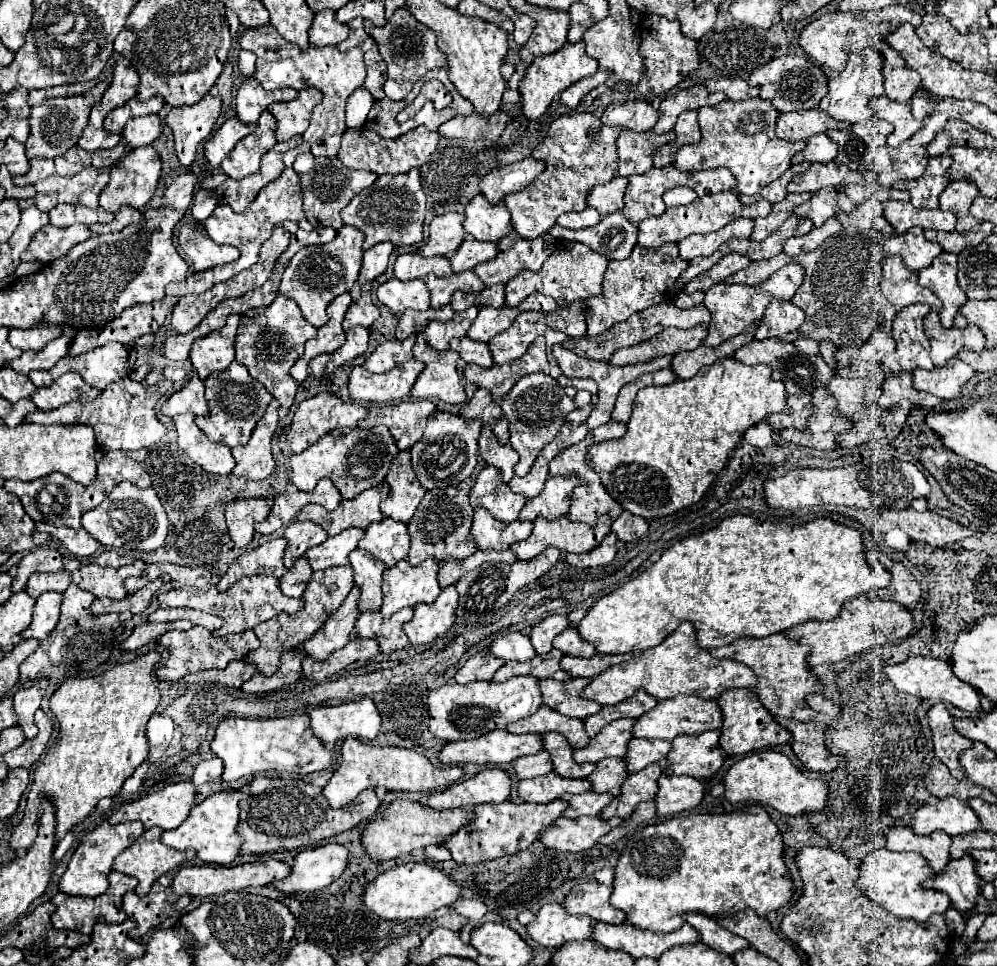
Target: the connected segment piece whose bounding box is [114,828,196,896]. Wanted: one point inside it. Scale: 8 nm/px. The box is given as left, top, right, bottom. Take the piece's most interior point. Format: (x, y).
(147, 859)

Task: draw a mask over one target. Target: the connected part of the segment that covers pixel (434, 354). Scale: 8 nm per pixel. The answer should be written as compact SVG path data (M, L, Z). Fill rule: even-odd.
M418 334L414 344L414 358L424 362L426 368L410 392L412 398L440 398L448 404L466 404L466 392L456 370L456 362L460 358L458 352L438 352L426 344L424 334Z

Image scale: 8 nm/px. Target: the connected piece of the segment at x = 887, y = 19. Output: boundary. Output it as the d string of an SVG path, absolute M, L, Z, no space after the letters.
M886 6L876 12L834 12L834 14L824 14L818 20L812 20L800 34L800 46L808 56L812 56L820 66L826 66L834 72L842 72L846 66L846 60L852 52L864 50L868 46L874 46L878 42L884 42L890 32L894 32L900 24L910 22L914 26L922 24L922 16L916 14L910 6Z

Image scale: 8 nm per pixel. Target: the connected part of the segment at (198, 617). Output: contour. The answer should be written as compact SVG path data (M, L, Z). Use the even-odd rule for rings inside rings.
M192 612L192 620L190 621L192 621L194 625L206 627L210 631L222 626L222 620L220 620L220 618L214 618L214 616L202 614L202 612Z

